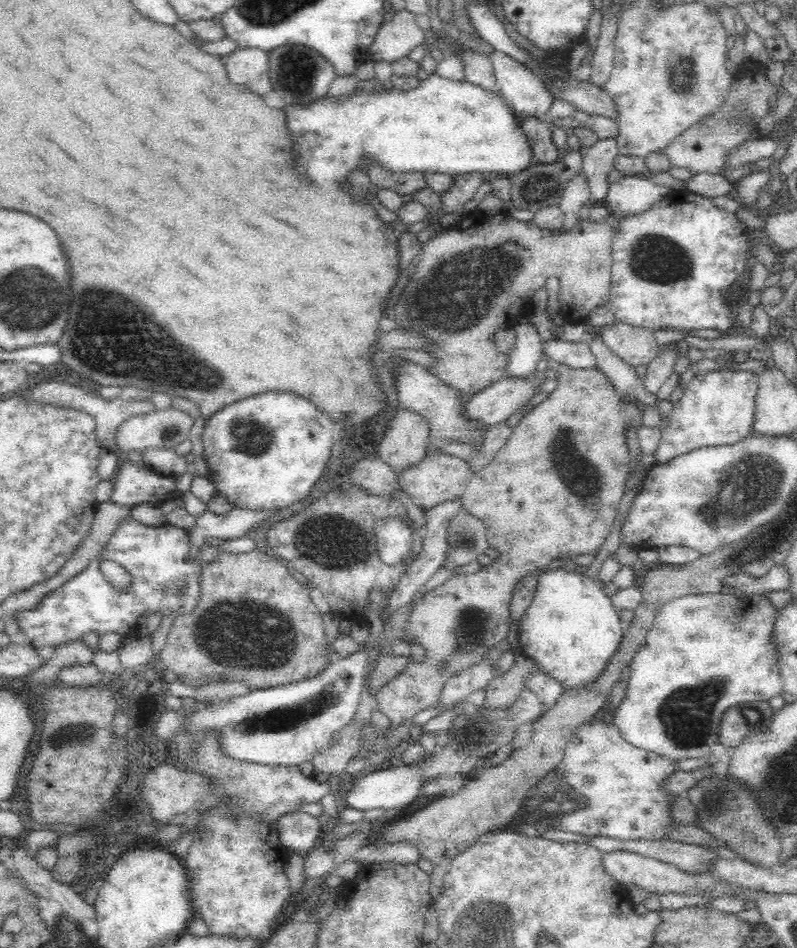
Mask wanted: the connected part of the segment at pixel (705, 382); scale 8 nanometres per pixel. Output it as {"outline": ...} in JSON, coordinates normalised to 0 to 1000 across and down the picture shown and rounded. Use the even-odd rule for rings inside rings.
{"outline":[[[903,389],[890,392],[871,391],[862,410],[852,420],[851,424],[838,439],[839,447],[831,457],[831,466],[821,478],[822,489],[836,488],[873,475],[887,470],[903,470],[921,468],[945,459],[946,449],[951,445],[950,418],[952,411],[952,399],[950,393],[939,390]]]}

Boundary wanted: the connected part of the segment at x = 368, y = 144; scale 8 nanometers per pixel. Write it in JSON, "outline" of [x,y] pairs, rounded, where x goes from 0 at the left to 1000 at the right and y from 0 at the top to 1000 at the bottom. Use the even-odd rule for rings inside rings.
{"outline":[[[543,77],[536,84],[528,86],[524,93],[501,96],[491,95],[484,97],[477,97],[472,100],[447,100],[439,101],[432,108],[418,108],[412,103],[404,109],[398,109],[391,113],[361,113],[358,114],[363,122],[364,134],[369,139],[369,146],[371,146],[374,152],[374,160],[376,160],[376,167],[379,167],[379,175],[384,177],[384,181],[389,181],[394,188],[399,190],[414,190],[414,188],[432,188],[435,181],[447,173],[453,173],[453,165],[457,161],[467,161],[472,168],[477,168],[484,176],[489,178],[502,178],[508,180],[550,180],[555,182],[583,182],[600,181],[612,187],[621,186],[636,186],[655,181],[660,177],[665,177],[665,174],[670,172],[670,156],[669,149],[662,143],[661,138],[656,135],[655,131],[647,127],[647,122],[642,119],[641,115],[632,109],[632,105],[616,93],[602,92],[600,89],[592,86],[581,85],[565,85],[553,82],[550,78]]]}

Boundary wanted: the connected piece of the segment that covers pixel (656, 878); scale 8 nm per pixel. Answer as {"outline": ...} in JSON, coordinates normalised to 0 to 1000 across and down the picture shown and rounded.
{"outline":[[[768,896],[763,899],[757,899],[757,904],[758,915],[763,917],[763,920],[773,928],[787,935],[790,935],[790,932],[801,934],[811,941],[818,940],[826,943],[837,943],[843,941],[883,941],[883,939],[888,939],[888,937],[896,932],[896,923],[861,922],[842,911],[785,896]]]}

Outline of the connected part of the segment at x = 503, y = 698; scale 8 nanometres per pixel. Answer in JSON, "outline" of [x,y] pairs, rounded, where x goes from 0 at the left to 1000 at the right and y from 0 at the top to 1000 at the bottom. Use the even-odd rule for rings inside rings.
{"outline":[[[652,688],[646,691],[645,703],[634,711],[626,712],[610,725],[610,744],[635,744],[656,728],[655,714],[669,703],[666,696],[660,695]]]}

